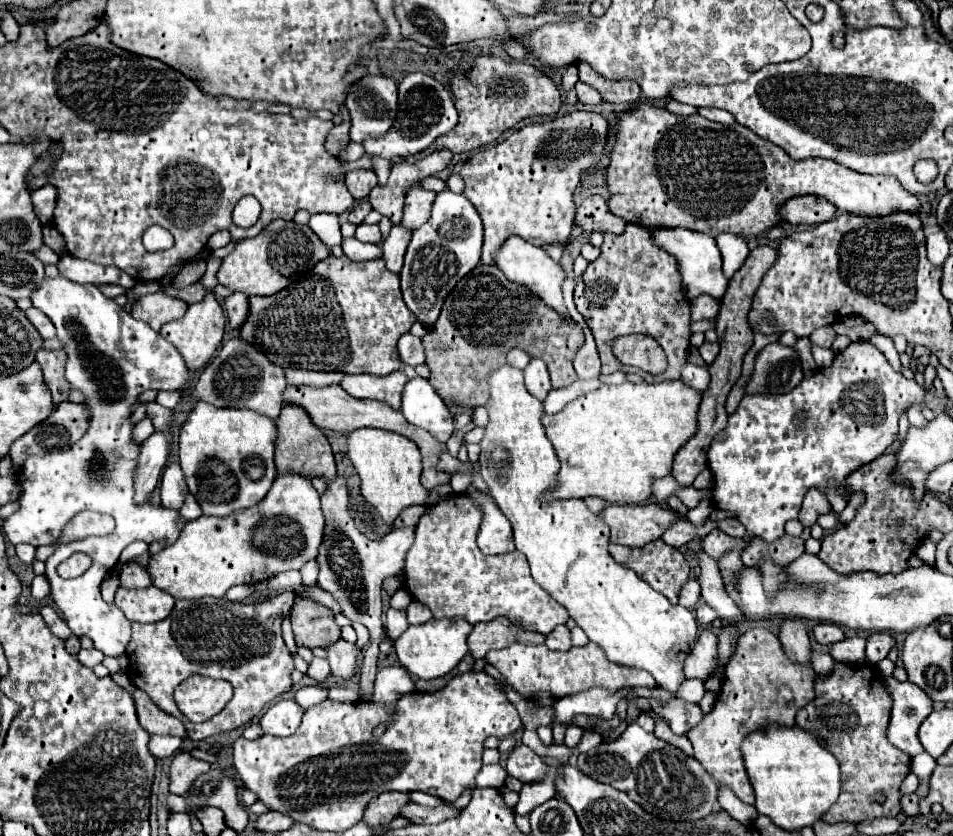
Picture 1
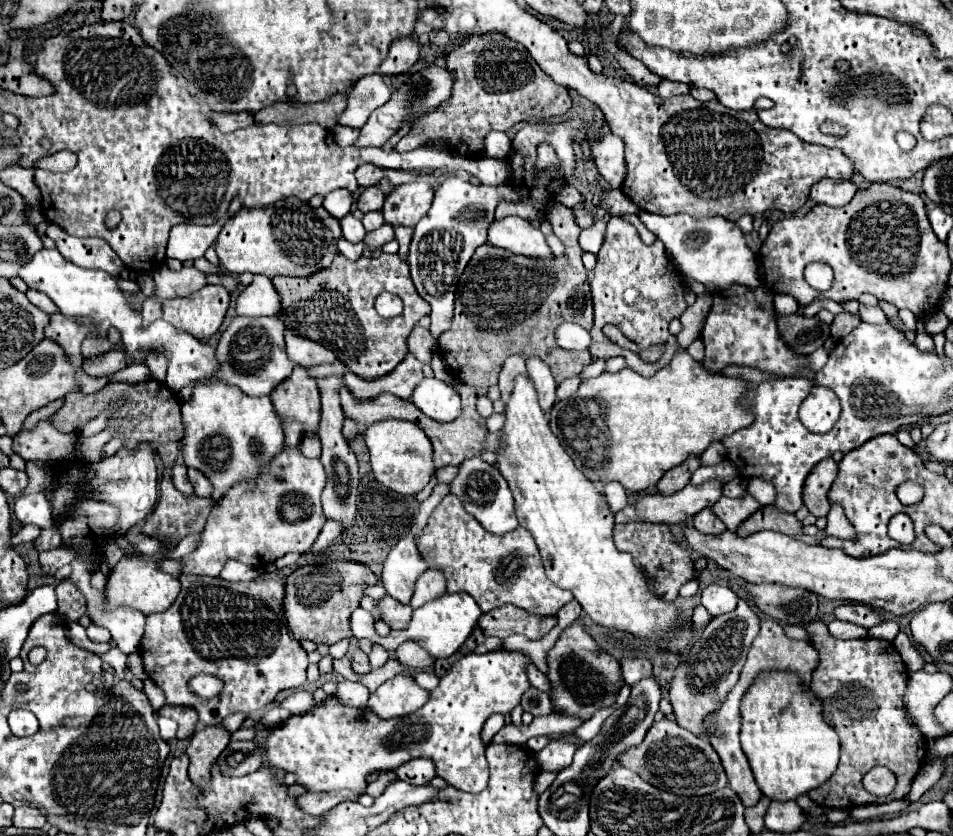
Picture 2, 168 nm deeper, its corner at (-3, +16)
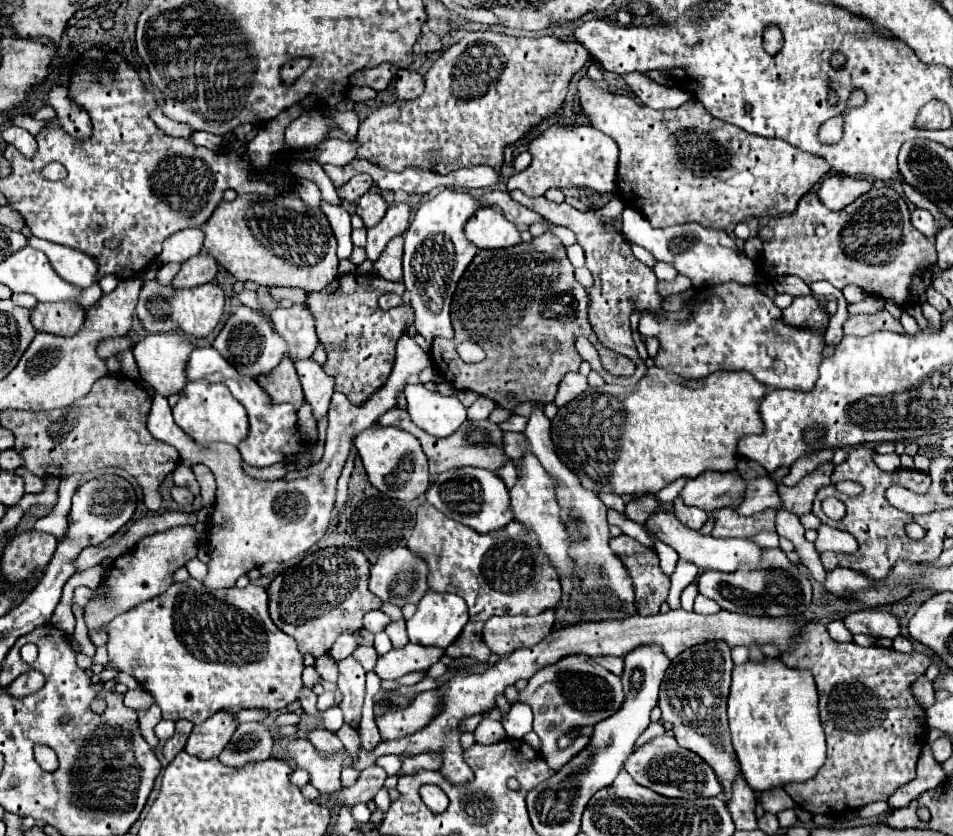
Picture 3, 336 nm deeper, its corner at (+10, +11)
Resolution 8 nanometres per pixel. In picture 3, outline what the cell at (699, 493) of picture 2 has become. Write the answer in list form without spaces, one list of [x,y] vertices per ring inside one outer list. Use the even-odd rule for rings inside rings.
[[[705,471],[695,479],[689,479],[681,489],[679,497],[685,505],[705,509],[707,513],[719,507],[733,507],[735,497],[741,499],[745,491],[745,481],[737,471]]]

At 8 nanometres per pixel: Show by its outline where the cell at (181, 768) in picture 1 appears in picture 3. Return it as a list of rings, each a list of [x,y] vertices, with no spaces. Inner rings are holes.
[[[223,711],[215,713],[215,717],[209,717],[205,723],[193,727],[185,751],[199,759],[217,757],[231,739],[235,729],[237,723],[233,721],[233,715],[227,715]]]

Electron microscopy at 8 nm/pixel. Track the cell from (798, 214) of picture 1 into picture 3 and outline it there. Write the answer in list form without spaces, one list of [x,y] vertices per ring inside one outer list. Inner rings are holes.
[[[833,175],[833,177],[827,177],[823,181],[823,185],[817,189],[817,197],[827,209],[839,211],[845,205],[853,203],[859,195],[867,193],[869,189],[871,189],[871,181],[867,181],[867,179]]]

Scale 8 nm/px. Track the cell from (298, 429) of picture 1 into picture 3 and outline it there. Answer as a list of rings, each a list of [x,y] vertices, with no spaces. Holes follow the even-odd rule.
[[[283,357],[283,361],[269,375],[259,377],[257,383],[267,391],[275,405],[291,403],[295,409],[299,409],[305,401],[293,361],[287,357]]]

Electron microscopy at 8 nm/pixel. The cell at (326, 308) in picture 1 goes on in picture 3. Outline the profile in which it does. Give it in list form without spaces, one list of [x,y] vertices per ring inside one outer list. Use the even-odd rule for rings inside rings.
[[[339,275],[327,289],[307,293],[305,307],[315,317],[315,331],[321,345],[327,351],[327,375],[335,377],[335,391],[345,393],[351,403],[361,405],[375,393],[389,377],[395,361],[395,343],[405,333],[405,327],[413,321],[413,309],[409,303],[383,311],[377,301],[385,293],[405,293],[405,285],[399,281],[385,281],[371,275]]]

